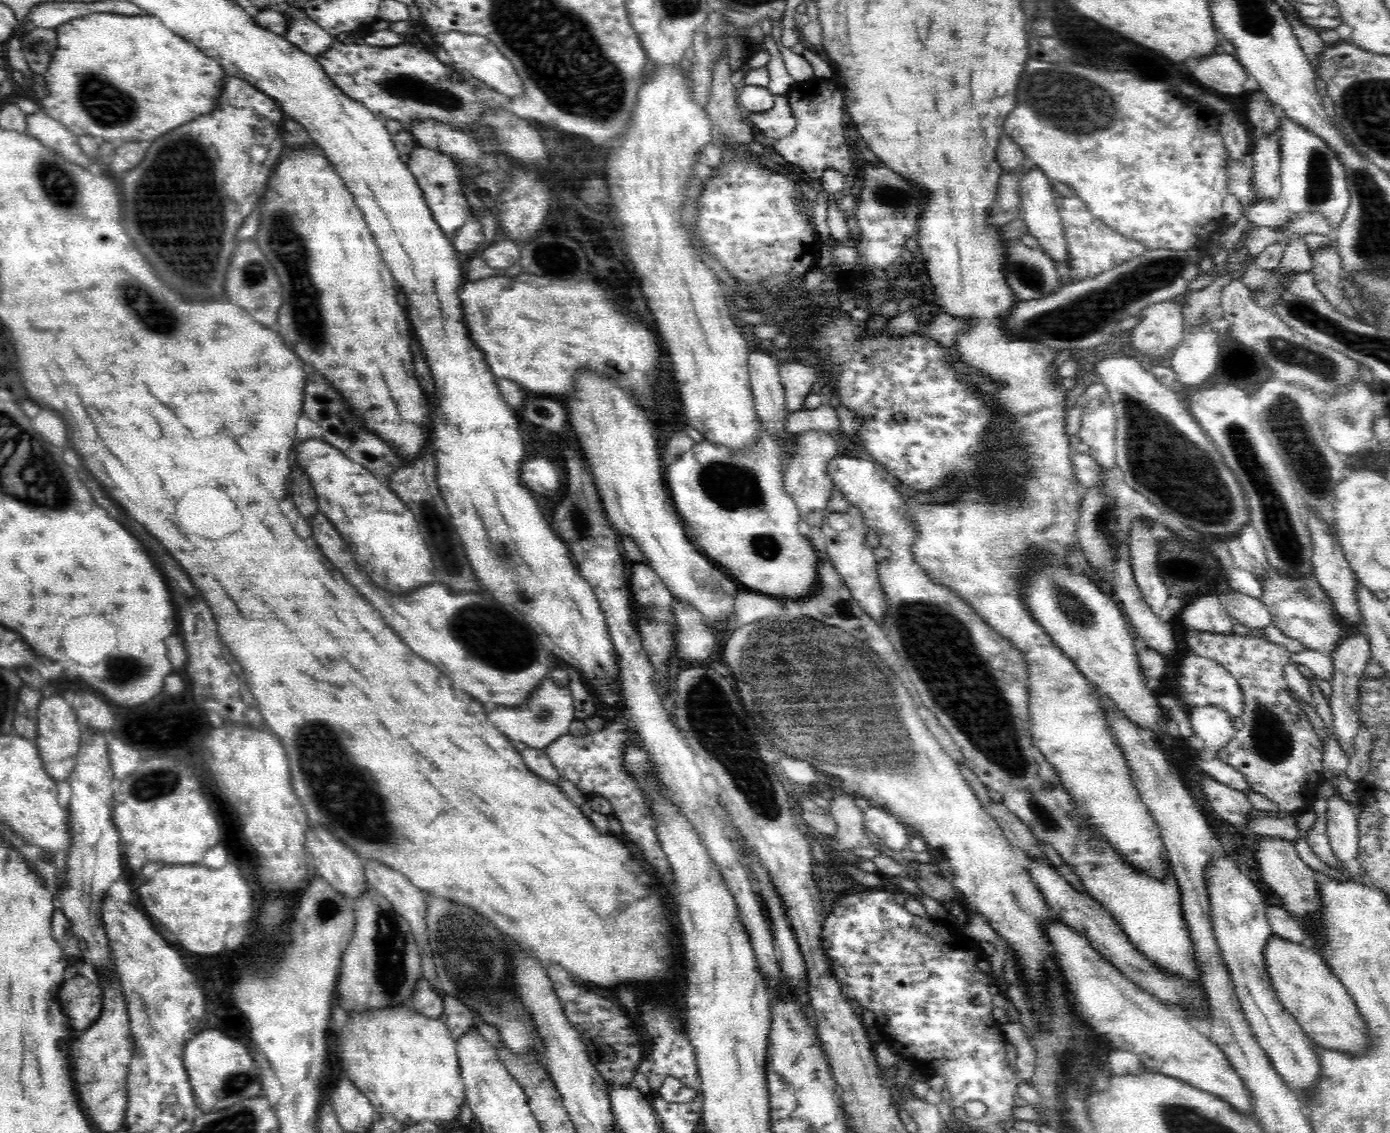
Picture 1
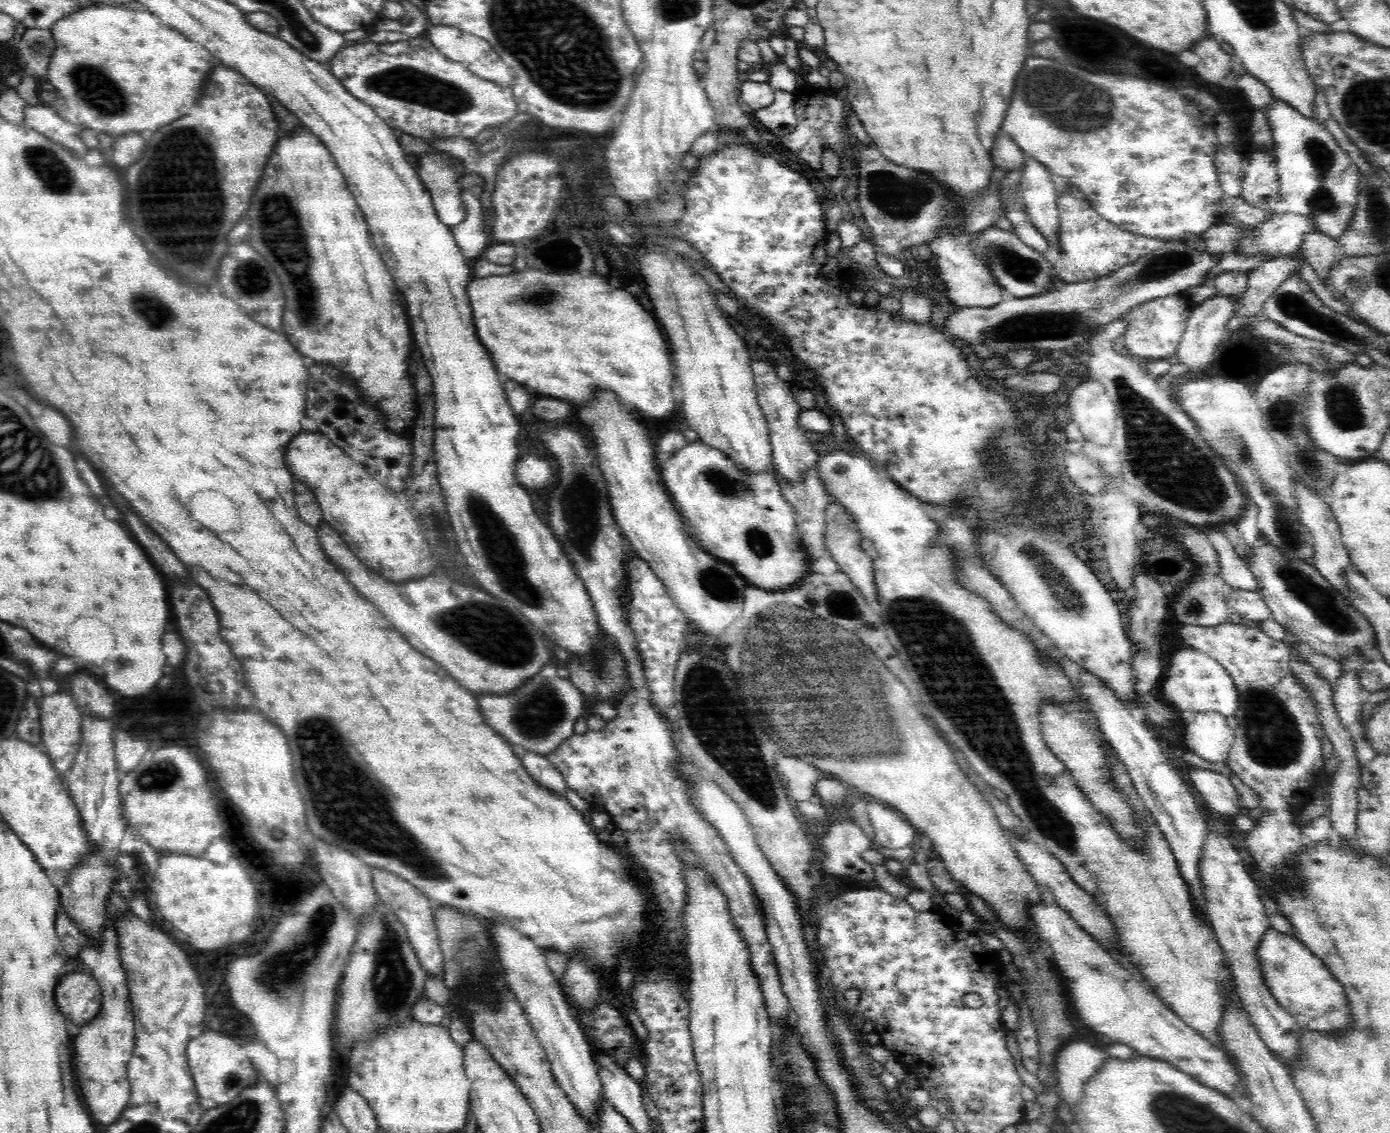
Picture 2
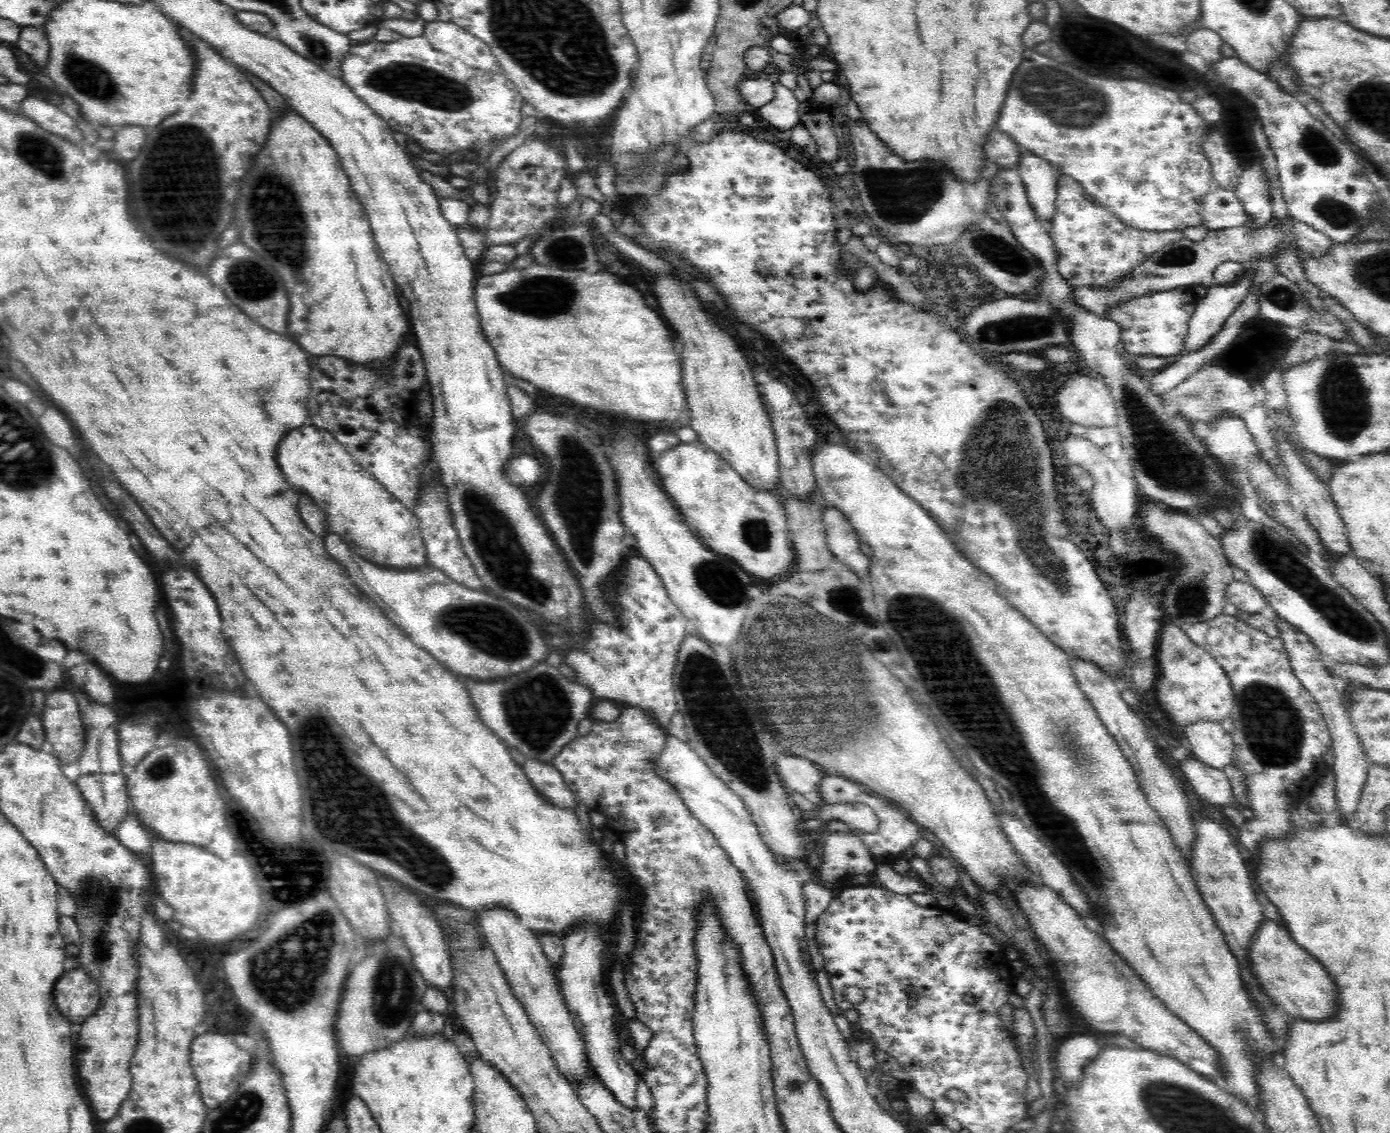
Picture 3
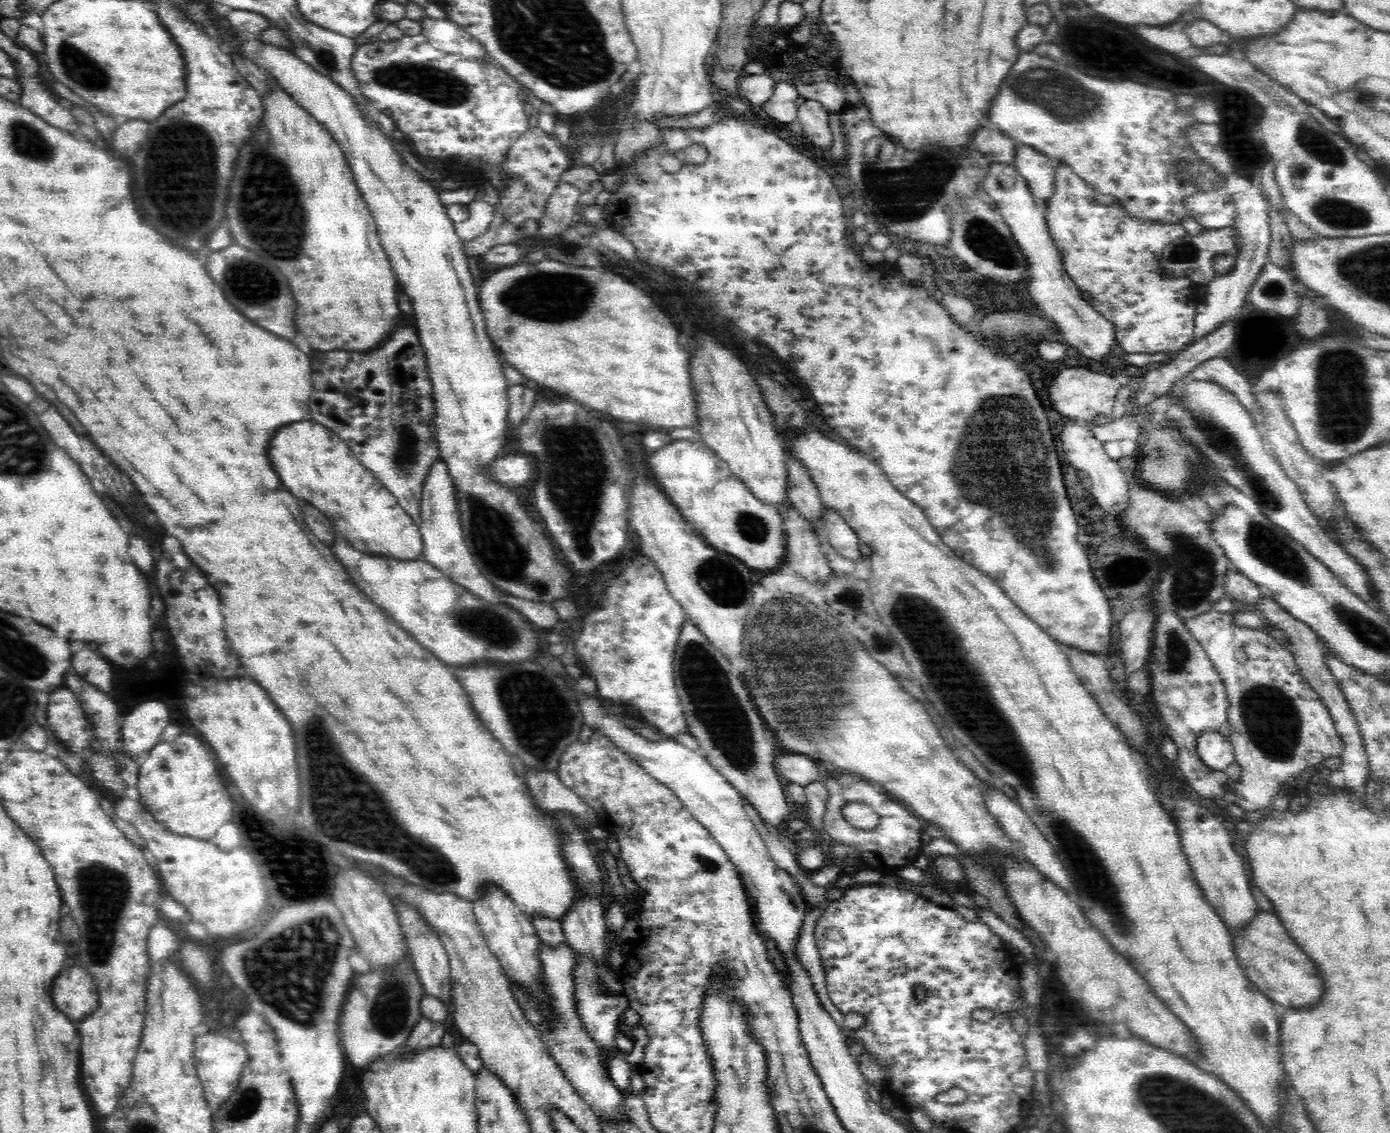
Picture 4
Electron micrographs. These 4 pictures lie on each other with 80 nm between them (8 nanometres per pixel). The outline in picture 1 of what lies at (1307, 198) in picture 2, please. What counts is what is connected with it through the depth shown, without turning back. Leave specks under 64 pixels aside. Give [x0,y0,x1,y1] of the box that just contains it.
[1277,113,1349,233]

